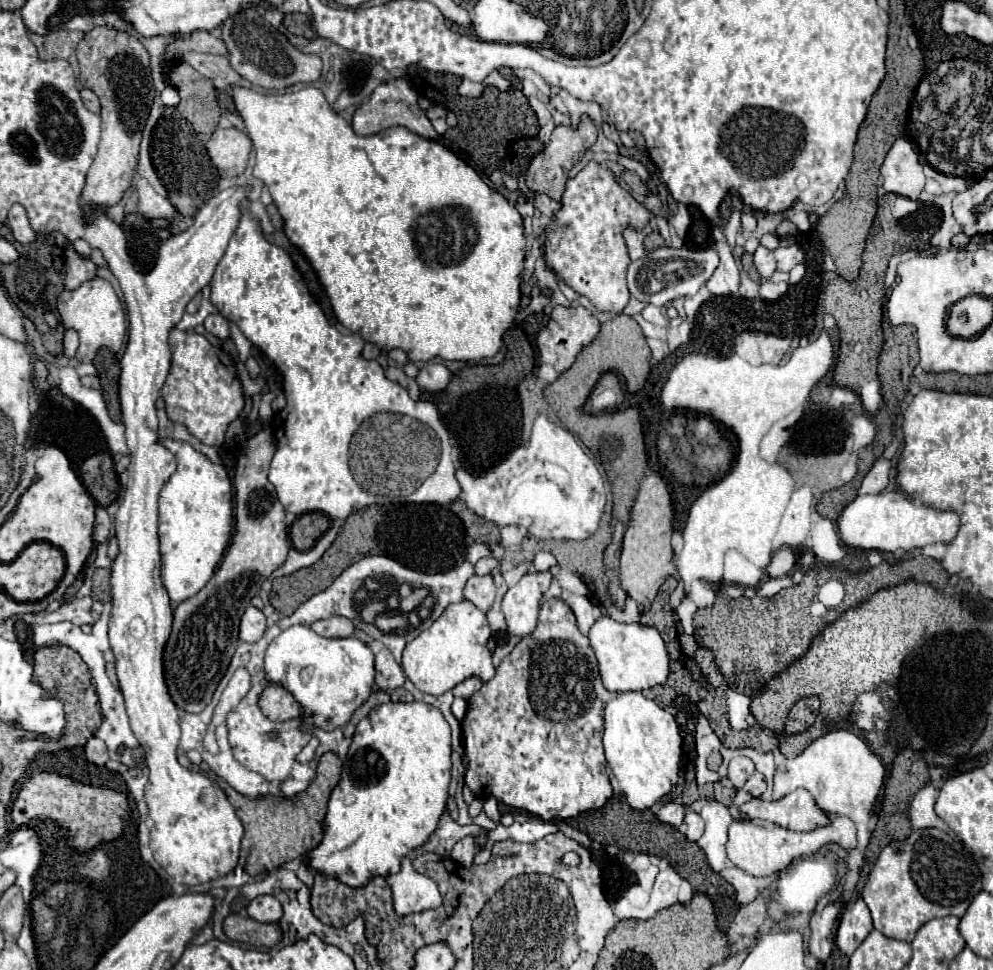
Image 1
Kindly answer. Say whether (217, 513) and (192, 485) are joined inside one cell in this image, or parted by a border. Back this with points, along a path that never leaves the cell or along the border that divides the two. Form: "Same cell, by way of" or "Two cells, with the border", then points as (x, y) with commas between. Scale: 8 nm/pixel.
Same cell, by way of (208, 496)

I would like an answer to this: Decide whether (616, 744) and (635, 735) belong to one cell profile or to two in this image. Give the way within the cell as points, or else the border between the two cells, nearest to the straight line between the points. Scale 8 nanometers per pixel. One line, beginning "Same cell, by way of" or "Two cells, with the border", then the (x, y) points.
Same cell, by way of (626, 742)

